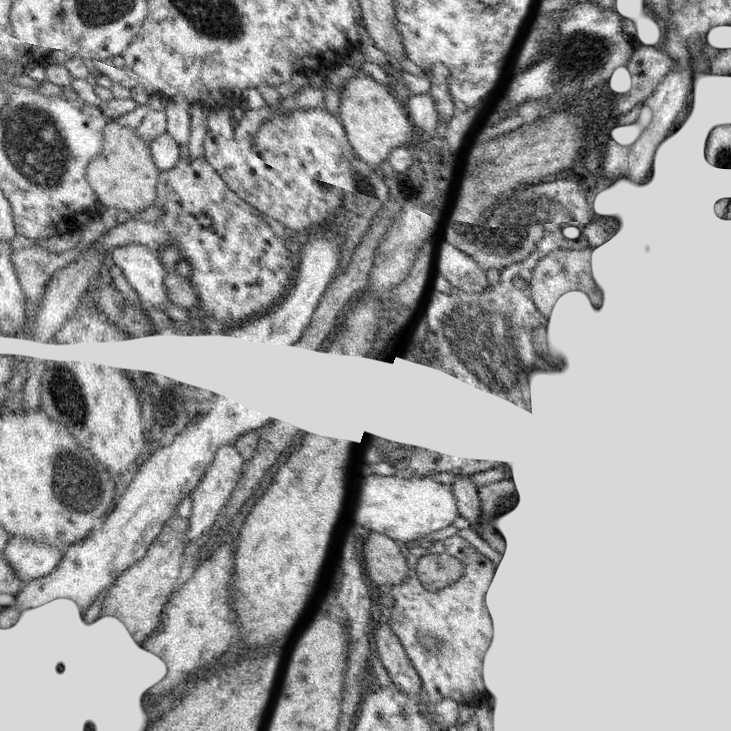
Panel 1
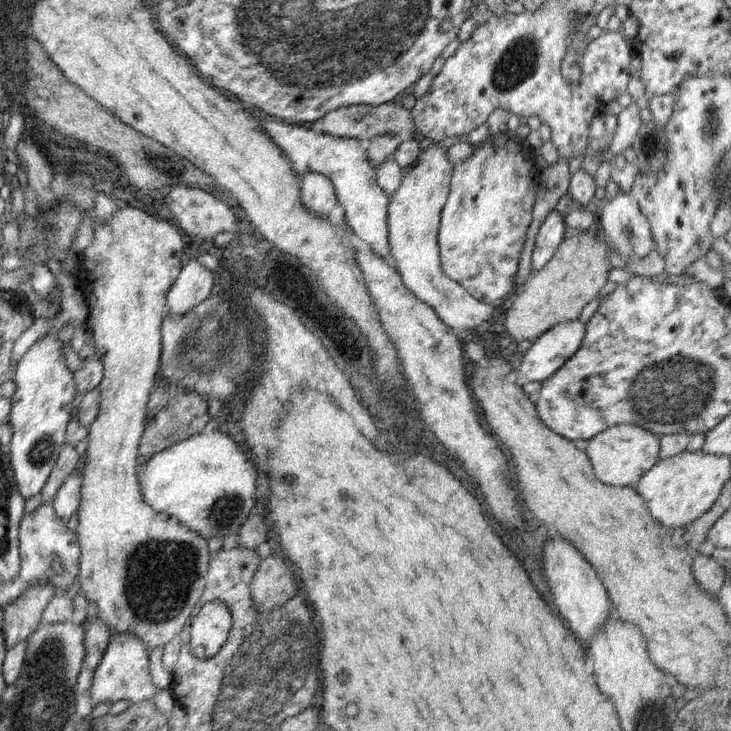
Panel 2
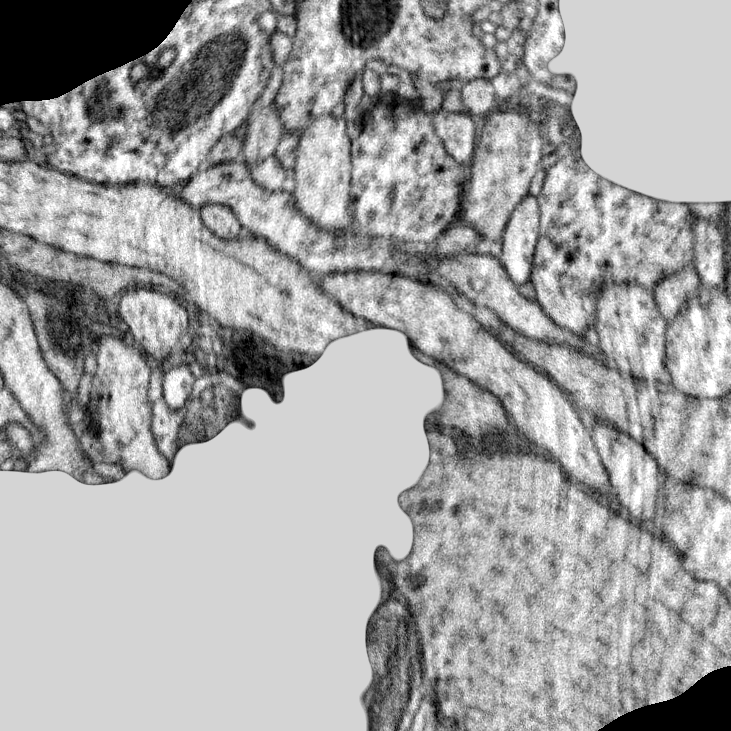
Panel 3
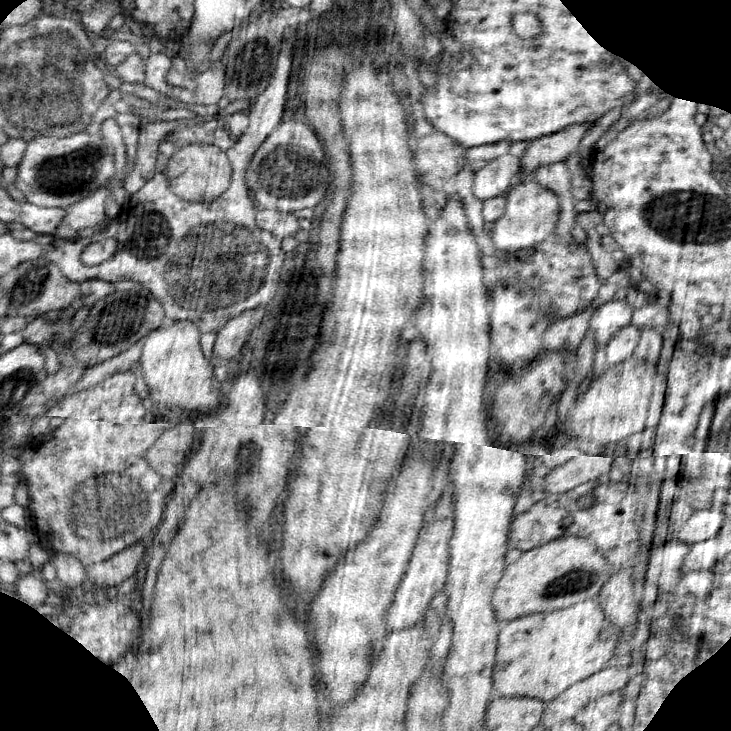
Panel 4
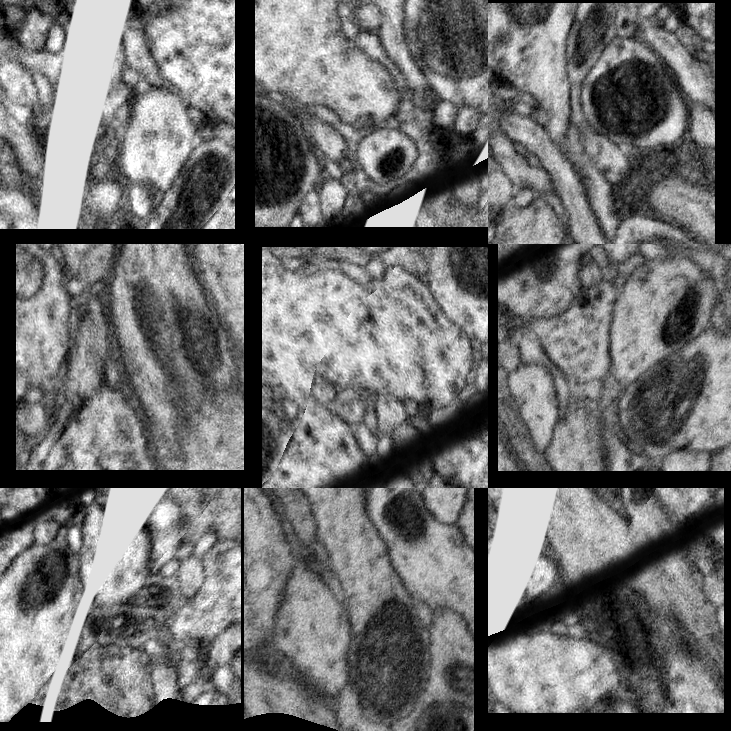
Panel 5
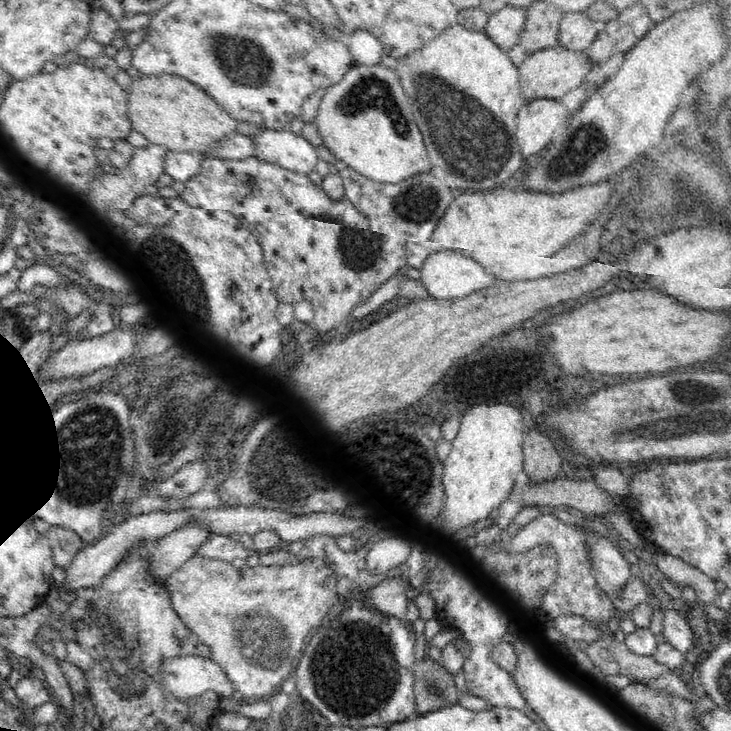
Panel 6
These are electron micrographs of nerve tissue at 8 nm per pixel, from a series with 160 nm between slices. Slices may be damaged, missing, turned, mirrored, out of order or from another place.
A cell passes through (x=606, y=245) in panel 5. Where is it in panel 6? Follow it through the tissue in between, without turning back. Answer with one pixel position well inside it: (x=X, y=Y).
(x=281, y=147)

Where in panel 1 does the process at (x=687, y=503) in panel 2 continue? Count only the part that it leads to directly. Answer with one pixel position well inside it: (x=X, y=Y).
(x=39, y=486)

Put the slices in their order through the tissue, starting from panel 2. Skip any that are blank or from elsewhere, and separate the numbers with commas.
2, 3, 4, 1, 5, 6

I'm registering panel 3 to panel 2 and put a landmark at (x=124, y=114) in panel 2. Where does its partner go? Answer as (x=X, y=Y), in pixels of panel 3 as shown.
(x=64, y=247)

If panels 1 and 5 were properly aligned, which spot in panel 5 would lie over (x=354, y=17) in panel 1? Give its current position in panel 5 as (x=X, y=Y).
(x=180, y=56)

